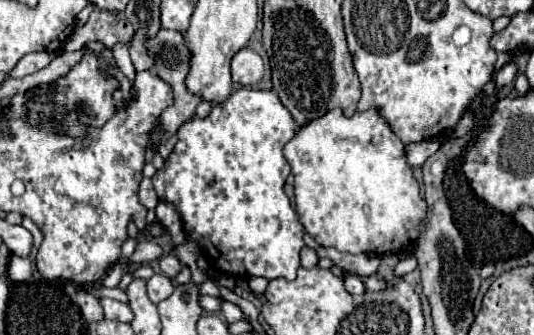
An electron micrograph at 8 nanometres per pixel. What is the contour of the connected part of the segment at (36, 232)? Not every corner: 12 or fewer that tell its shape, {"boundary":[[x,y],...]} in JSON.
{"boundary":[[23,217],[23,225],[35,237],[35,249],[31,251],[31,261],[43,239],[41,229],[29,219]]}

